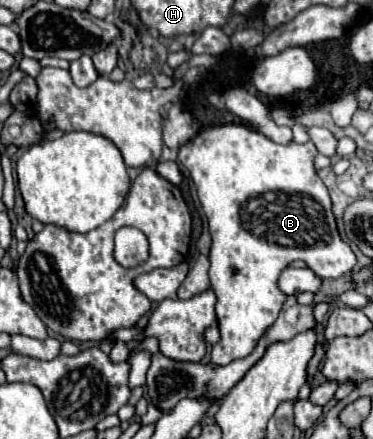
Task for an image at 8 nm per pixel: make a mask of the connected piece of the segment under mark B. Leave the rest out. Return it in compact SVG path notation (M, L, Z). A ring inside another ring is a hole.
M220 125L220 127L210 127L210 129L202 129L192 141L188 141L186 145L182 145L180 153L178 153L178 159L180 163L190 171L194 183L196 183L196 189L198 189L198 197L200 197L200 203L204 207L204 213L208 217L208 225L210 225L210 235L212 235L212 245L210 245L210 285L218 297L218 303L216 303L216 317L218 317L218 329L220 329L220 341L214 345L212 349L212 363L214 365L228 365L230 361L234 359L242 359L246 355L252 353L254 345L258 343L258 339L262 337L262 333L266 333L266 329L276 321L284 301L288 299L280 289L278 289L278 277L282 273L284 267L288 267L292 261L296 259L302 259L306 261L306 265L318 273L322 279L336 279L336 277L342 277L346 273L350 273L356 265L356 255L354 251L350 249L348 243L342 241L340 233L338 233L338 227L336 227L336 217L332 213L332 201L330 201L330 195L328 195L328 189L326 185L322 183L322 179L316 175L314 171L314 157L316 157L316 147L312 141L304 143L304 145L298 145L298 143L290 143L290 145L278 145L274 141L270 141L266 135L262 135L260 131L256 129L248 129L246 125ZM268 193L268 203L248 203L250 199L256 199L256 197L264 197Z

